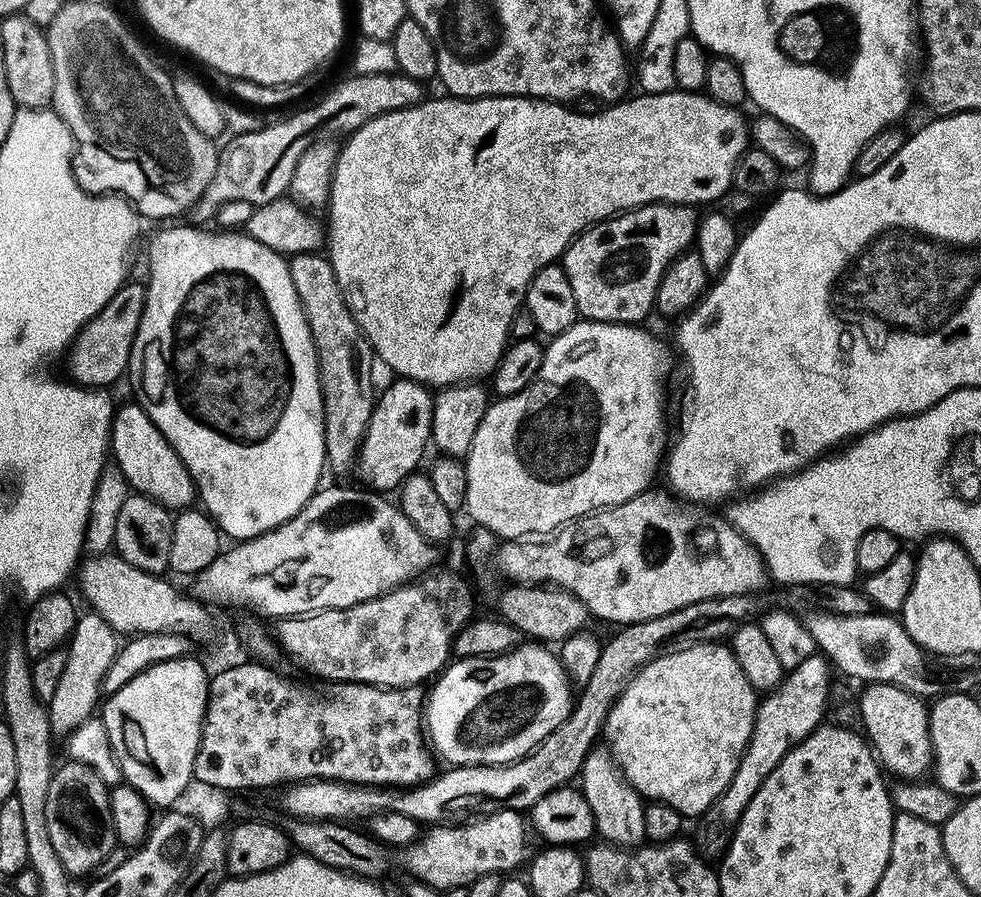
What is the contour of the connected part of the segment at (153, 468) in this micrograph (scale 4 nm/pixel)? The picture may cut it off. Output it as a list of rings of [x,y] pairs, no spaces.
[[[139,403],[124,404],[115,409],[110,433],[110,456],[116,459],[115,467],[124,475],[129,489],[154,499],[169,510],[184,510],[191,500],[197,499],[196,484],[186,470],[182,458],[170,446],[170,442],[154,426]]]

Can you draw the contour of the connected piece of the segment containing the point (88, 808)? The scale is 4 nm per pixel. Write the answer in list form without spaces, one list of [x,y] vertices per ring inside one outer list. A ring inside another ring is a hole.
[[[76,760],[57,767],[50,778],[46,799],[46,827],[51,845],[57,852],[69,877],[95,873],[100,864],[118,847],[116,831],[112,825],[110,788],[95,770]]]

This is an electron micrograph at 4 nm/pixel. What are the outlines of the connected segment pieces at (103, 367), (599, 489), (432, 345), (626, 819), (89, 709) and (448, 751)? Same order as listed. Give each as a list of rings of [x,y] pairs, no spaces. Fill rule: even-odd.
[[[125,282],[121,288],[106,302],[106,306],[89,324],[81,328],[70,347],[67,349],[68,372],[75,383],[97,390],[107,389],[128,370],[128,359],[132,353],[132,343],[142,318],[144,309],[145,285]]]
[[[577,319],[559,336],[551,337],[544,348],[544,361],[540,363],[534,379],[524,387],[523,392],[513,396],[501,396],[489,403],[486,414],[474,434],[474,442],[464,458],[467,470],[467,498],[465,511],[469,512],[474,524],[489,527],[498,538],[519,540],[532,538],[537,534],[551,534],[563,524],[576,520],[579,516],[589,516],[600,508],[613,508],[622,502],[630,502],[638,494],[653,487],[652,479],[666,456],[664,444],[664,416],[660,413],[660,399],[664,396],[664,379],[672,368],[673,353],[660,340],[655,340],[648,332],[643,332],[636,324],[607,324],[597,320]]]
[[[673,90],[637,95],[632,101],[625,98],[611,106],[601,107],[604,108],[601,112],[575,112],[572,109],[575,107],[531,96],[481,96],[479,100],[425,99],[410,108],[387,112],[366,122],[345,139],[348,141],[343,141],[333,166],[326,203],[326,255],[332,263],[346,306],[368,339],[368,345],[372,347],[379,363],[381,360],[386,367],[393,368],[397,377],[416,380],[425,386],[463,384],[491,377],[509,343],[512,318],[521,311],[528,283],[538,270],[547,264],[557,263],[573,239],[589,226],[644,204],[701,206],[719,196],[729,195],[736,163],[750,144],[750,128],[746,120],[739,116],[741,113],[714,102],[700,92]]]
[[[600,746],[593,747],[588,757],[584,759],[584,765],[580,767],[578,787],[583,792],[586,802],[590,802],[590,814],[594,814],[596,823],[596,836],[601,841],[629,850],[645,843],[645,797],[636,791],[633,784],[624,779],[616,761],[612,758],[611,751]]]
[[[86,612],[86,615],[83,613],[77,619],[75,630],[69,637],[66,648],[67,660],[64,672],[58,679],[54,698],[47,701],[46,704],[49,726],[51,726],[53,733],[69,734],[97,711],[102,700],[101,688],[106,670],[109,669],[110,662],[116,656],[119,645],[117,633],[100,615]]]
[[[521,642],[510,652],[505,652],[498,656],[469,656],[457,659],[449,663],[444,671],[439,673],[437,680],[431,685],[425,699],[425,729],[433,753],[444,763],[451,767],[462,765],[486,765],[486,764],[512,764],[515,760],[521,760],[528,755],[532,749],[539,746],[543,740],[559,726],[564,719],[572,713],[574,707],[574,688],[566,670],[563,668],[559,655],[552,652],[551,647],[540,642]]]

